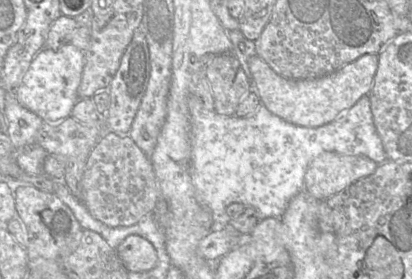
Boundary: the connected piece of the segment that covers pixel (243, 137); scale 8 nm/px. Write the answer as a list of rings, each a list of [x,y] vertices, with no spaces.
[[[191,94],[187,101],[190,124],[191,124],[191,166],[190,175],[193,187],[197,194],[197,200],[202,205],[206,206],[214,217],[223,217],[226,207],[234,202],[240,202],[245,206],[251,206],[256,210],[258,221],[269,217],[281,217],[286,210],[290,200],[301,190],[304,190],[304,175],[309,164],[323,152],[336,152],[343,155],[365,156],[373,160],[377,164],[381,164],[387,160],[380,136],[375,128],[373,116],[370,108],[370,100],[368,95],[362,96],[353,106],[351,106],[344,113],[336,117],[331,122],[318,127],[304,127],[292,124],[271,113],[263,104],[260,104],[256,111],[250,116],[225,116],[218,114],[215,111],[208,111],[204,108],[201,99],[197,95]]]

